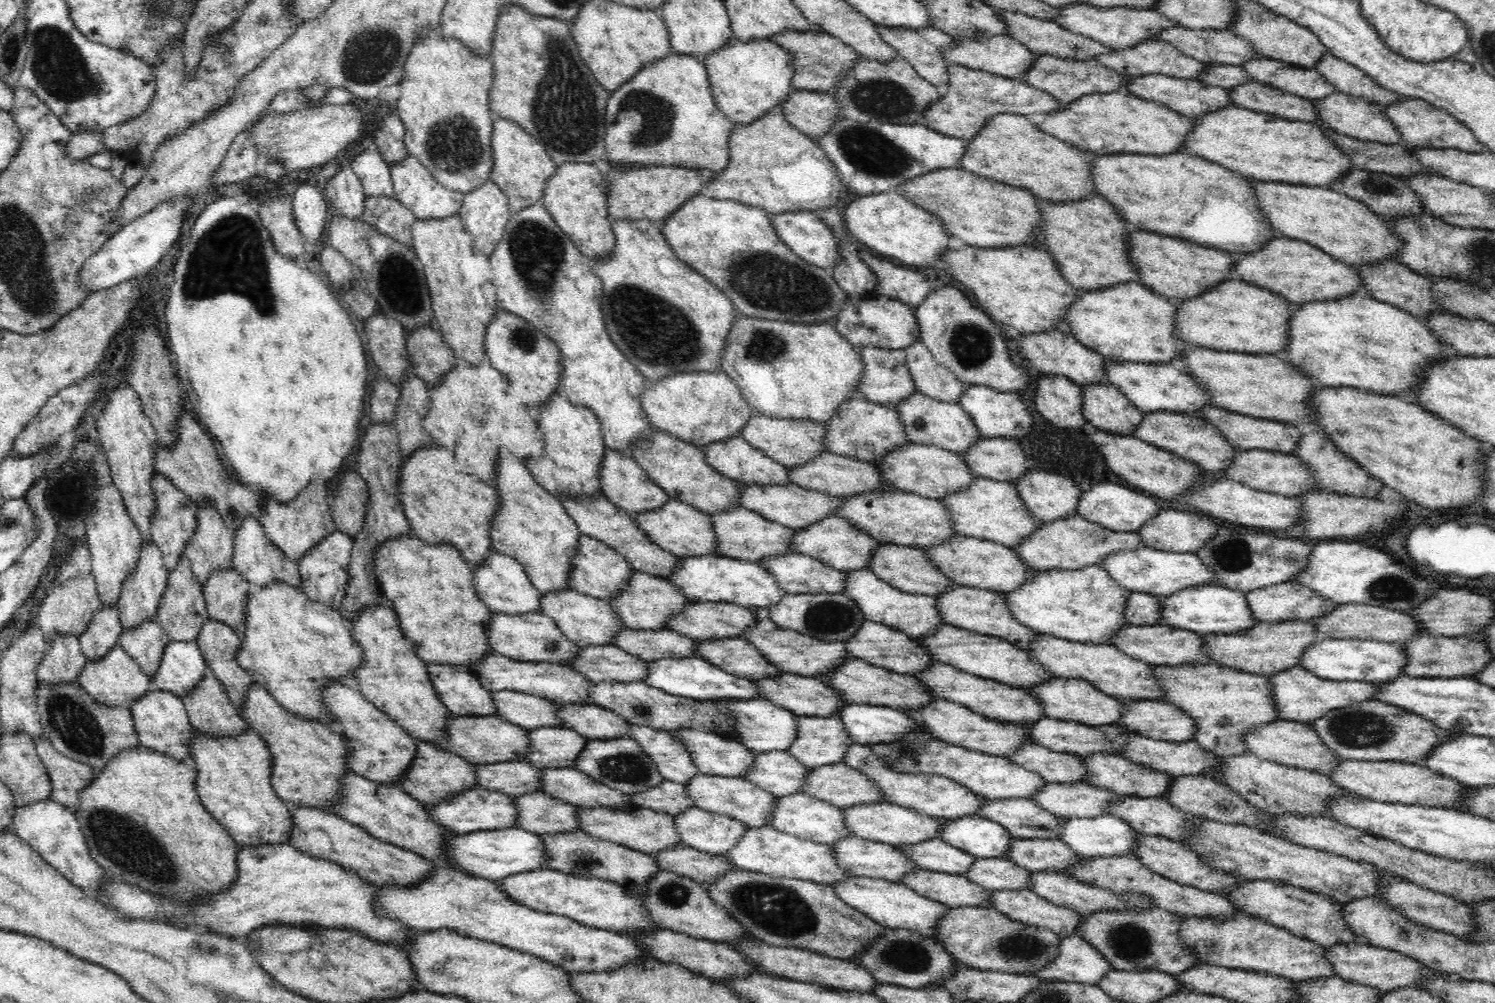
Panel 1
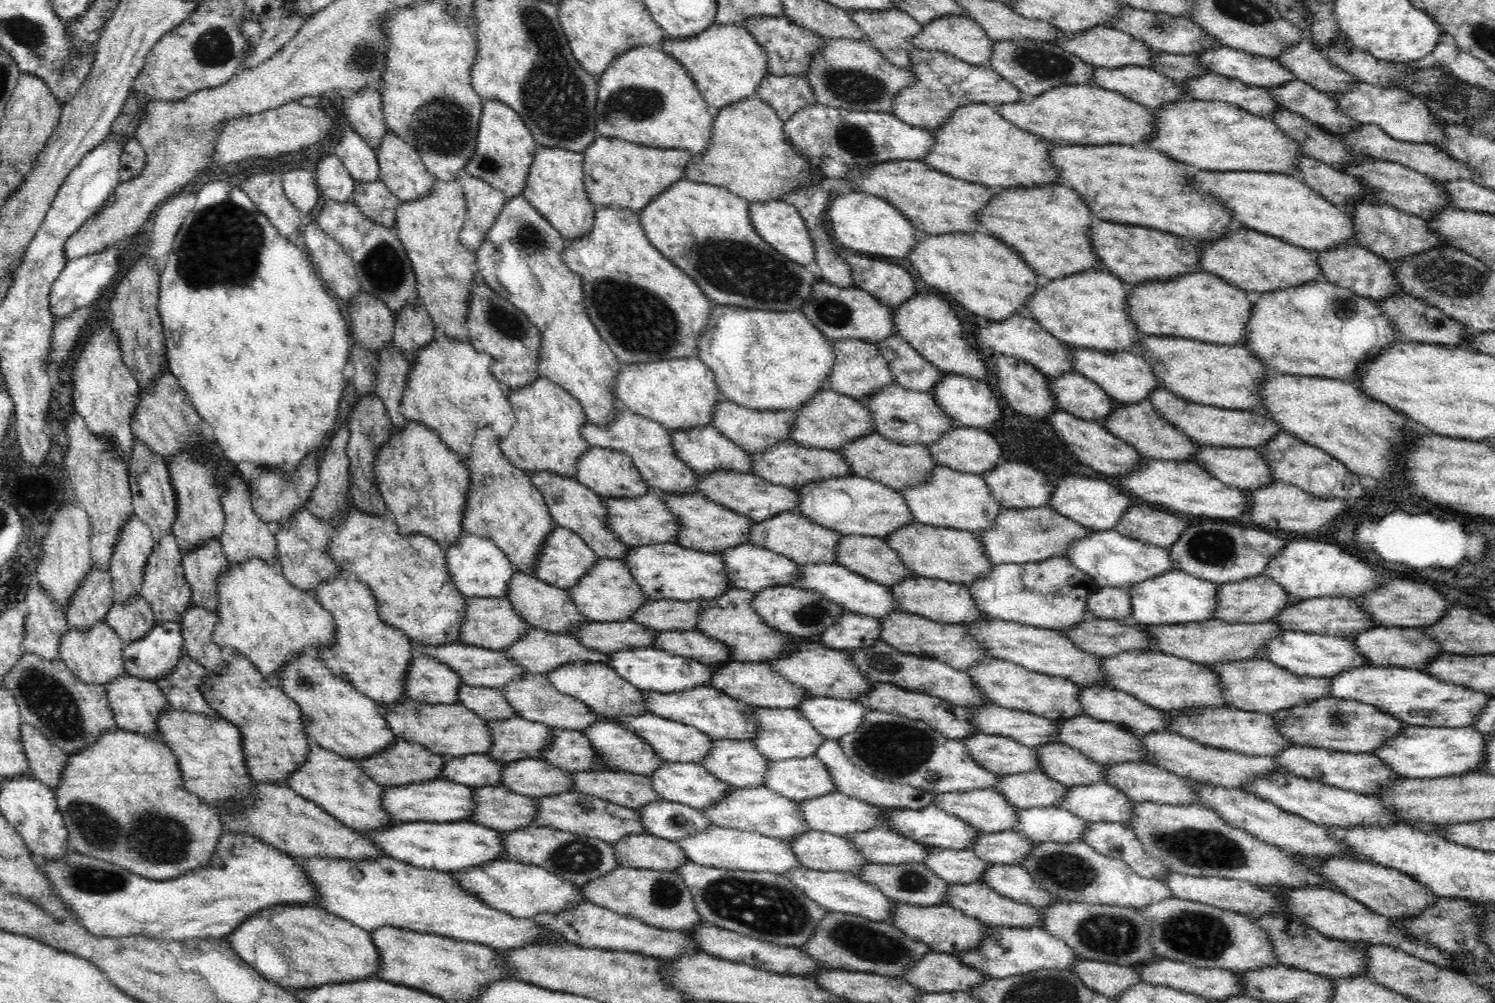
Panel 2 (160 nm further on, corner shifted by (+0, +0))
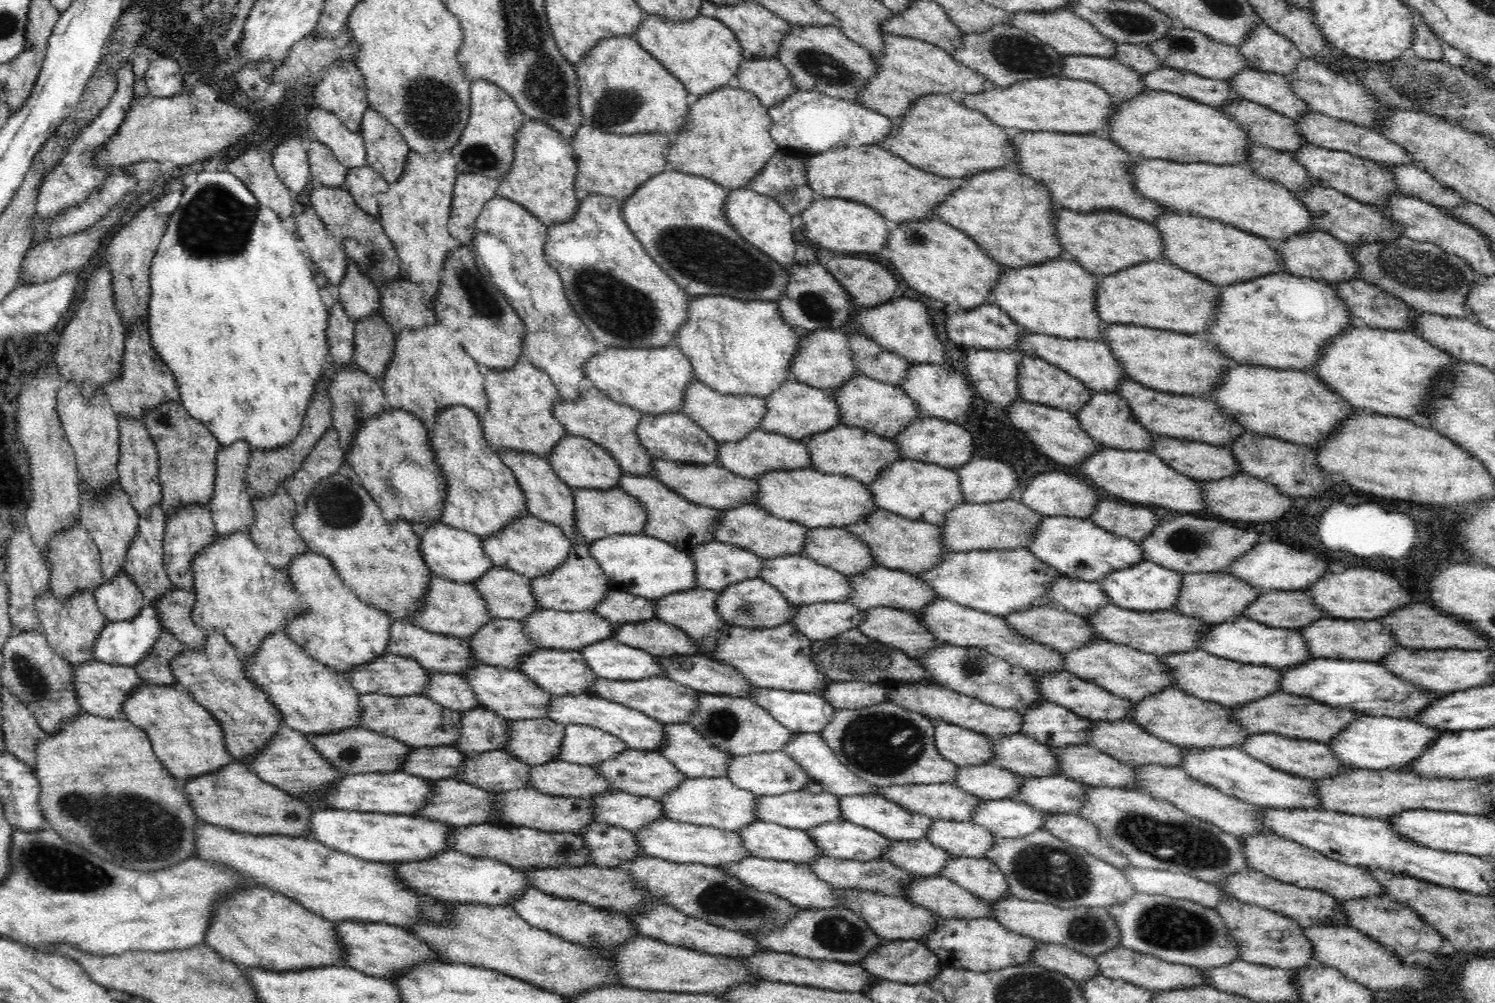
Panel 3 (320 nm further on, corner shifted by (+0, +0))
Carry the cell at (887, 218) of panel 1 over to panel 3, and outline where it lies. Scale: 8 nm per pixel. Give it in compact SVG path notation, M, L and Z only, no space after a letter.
M822 197L813 200L807 209L804 209L799 224L806 240L818 248L826 248L832 254L846 254L848 252L881 252L885 248L891 223L877 210L864 206L846 198Z

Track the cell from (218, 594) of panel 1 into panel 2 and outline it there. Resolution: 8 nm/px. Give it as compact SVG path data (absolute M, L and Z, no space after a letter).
M208 539L201 545L194 547L191 551L182 552L181 555L186 580L192 587L192 604L215 612L218 606L217 578L229 569L230 564L221 542L218 539Z

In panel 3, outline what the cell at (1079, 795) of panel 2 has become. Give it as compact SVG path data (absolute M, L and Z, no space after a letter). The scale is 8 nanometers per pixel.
M1060 775L1025 777L1019 788L1019 793L1012 799L1048 813L1077 814L1077 810L1081 807L1083 796L1087 794L1087 790L1090 787L1092 786L1086 785L1084 782L1076 782Z

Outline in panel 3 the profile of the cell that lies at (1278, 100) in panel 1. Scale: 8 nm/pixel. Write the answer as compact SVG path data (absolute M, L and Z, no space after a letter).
M1166 65L1141 75L1141 80L1146 88L1153 91L1178 94L1210 106L1221 107L1234 99L1242 99L1241 94L1236 94L1227 81L1206 78L1189 70L1176 70Z

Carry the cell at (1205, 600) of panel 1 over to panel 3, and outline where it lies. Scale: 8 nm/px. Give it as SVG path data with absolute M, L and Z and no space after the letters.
M1144 559L1141 563L1110 571L1097 583L1102 587L1105 596L1116 606L1134 611L1163 611L1173 610L1175 607L1181 591L1182 577L1178 571Z

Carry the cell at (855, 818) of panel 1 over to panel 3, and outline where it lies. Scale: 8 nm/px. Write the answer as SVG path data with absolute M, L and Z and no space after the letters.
M790 791L778 796L757 795L755 802L755 815L757 820L774 822L788 828L808 830L809 828L827 823L830 821L844 821L841 808L839 807L839 797L836 794L820 792L820 794L810 794L809 791Z

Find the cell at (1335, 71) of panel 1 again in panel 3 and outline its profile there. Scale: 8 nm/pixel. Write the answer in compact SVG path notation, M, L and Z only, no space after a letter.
M1263 21L1237 47L1248 66L1258 71L1287 75L1298 68L1302 58L1290 39L1271 30Z

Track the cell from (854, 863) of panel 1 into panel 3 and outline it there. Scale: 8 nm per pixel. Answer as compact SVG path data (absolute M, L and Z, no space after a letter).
M760 820L736 829L735 833L752 857L809 865L826 856L806 830Z

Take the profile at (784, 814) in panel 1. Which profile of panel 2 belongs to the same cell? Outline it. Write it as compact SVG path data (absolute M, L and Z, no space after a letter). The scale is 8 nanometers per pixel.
M762 786L734 787L715 803L700 810L712 825L738 830L757 832L772 838L788 840L811 831L802 818L799 801L793 801L769 788Z

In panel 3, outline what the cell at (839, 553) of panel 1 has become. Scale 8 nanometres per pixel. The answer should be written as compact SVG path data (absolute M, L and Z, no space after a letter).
M754 504L738 506L730 510L720 511L720 520L713 530L714 540L726 544L740 546L758 556L767 559L784 555L798 555L803 551L807 539L807 526L793 521L776 518L766 513L762 507Z

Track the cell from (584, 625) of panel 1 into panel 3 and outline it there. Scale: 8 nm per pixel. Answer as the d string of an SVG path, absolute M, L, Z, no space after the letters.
M492 567L490 568L490 570L487 570L483 574L483 577L480 577L479 579L472 581L471 585L483 596L483 599L485 600L485 603L486 603L486 608L488 608L488 614L490 616L493 616L493 618L509 618L514 620L522 620L524 617L527 617L527 614L530 611L533 611L536 607L542 607L542 606L537 606L537 602L535 601L535 598L533 595L533 590L530 588L530 583L531 583L531 579L528 578L526 575L518 574L517 572L514 572L513 570L510 570L504 567Z

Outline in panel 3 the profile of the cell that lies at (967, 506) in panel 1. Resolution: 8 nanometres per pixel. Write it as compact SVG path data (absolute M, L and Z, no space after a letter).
M912 459L889 462L878 478L867 484L867 489L880 509L930 525L939 525L950 510L966 504L960 477L954 469Z

